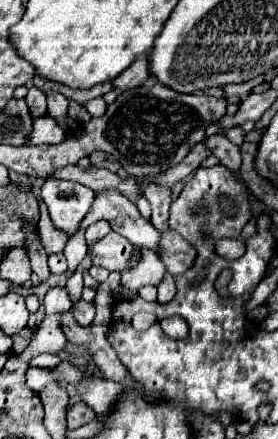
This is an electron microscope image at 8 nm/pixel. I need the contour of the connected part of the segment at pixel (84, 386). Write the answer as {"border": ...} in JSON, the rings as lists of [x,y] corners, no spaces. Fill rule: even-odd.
{"border":[[[84,377],[74,387],[80,393],[82,401],[90,409],[96,411],[96,415],[106,415],[106,411],[112,413],[112,401],[116,401],[116,397],[124,393],[124,385],[106,381],[106,379],[98,379],[98,377]]]}

